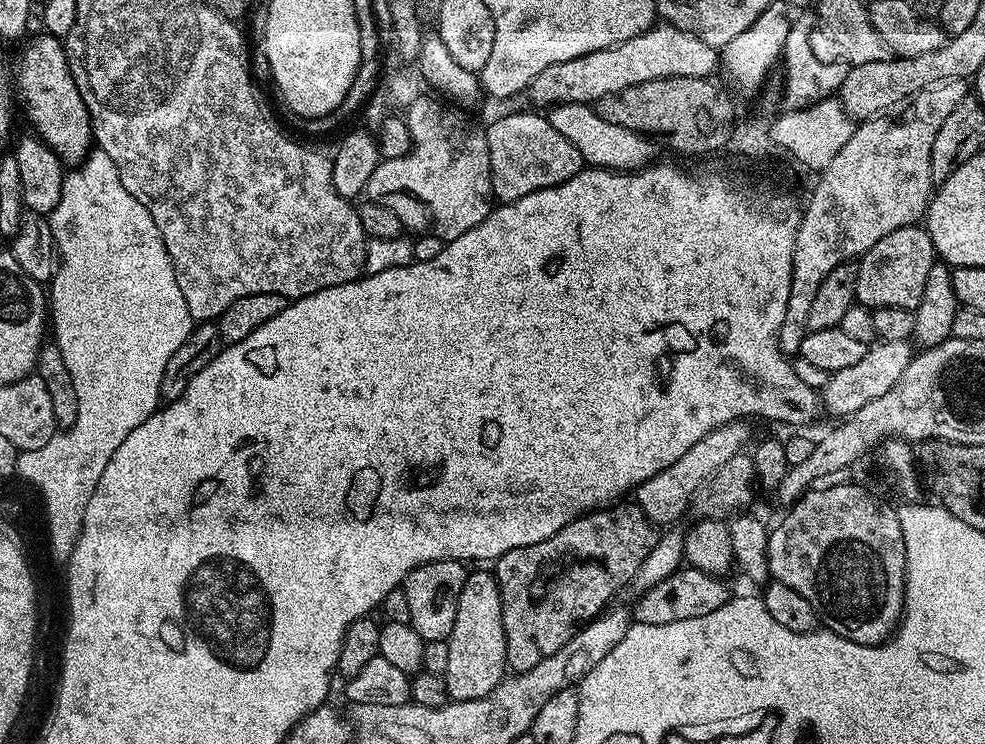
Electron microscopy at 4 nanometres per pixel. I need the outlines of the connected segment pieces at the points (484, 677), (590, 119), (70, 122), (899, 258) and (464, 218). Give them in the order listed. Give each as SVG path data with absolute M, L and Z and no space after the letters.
M469 571L466 586L458 597L458 614L454 614L454 630L447 639L450 659L444 671L446 690L452 700L482 698L494 690L506 675L506 630L502 626L502 594L491 571Z
M553 104L547 109L546 115L550 126L554 126L558 134L566 134L566 138L570 138L574 146L578 146L578 154L582 154L585 165L613 170L635 170L647 168L653 163L653 141L649 137L606 122L606 118L597 114L595 107L587 104Z
M39 34L20 56L20 96L35 135L45 140L65 162L80 162L93 147L92 119L70 74L68 55L57 37Z
M911 224L898 230L890 230L886 238L874 242L870 250L859 257L856 264L855 303L865 308L913 309L922 302L922 290L926 290L926 278L930 266L937 263L936 248L927 227Z
M436 98L413 101L406 119L409 129L424 128L424 148L413 147L402 158L381 159L374 174L370 174L367 199L398 214L409 233L434 235L447 242L466 234L466 230L474 230L492 213L494 197L486 131L464 116L463 111Z

